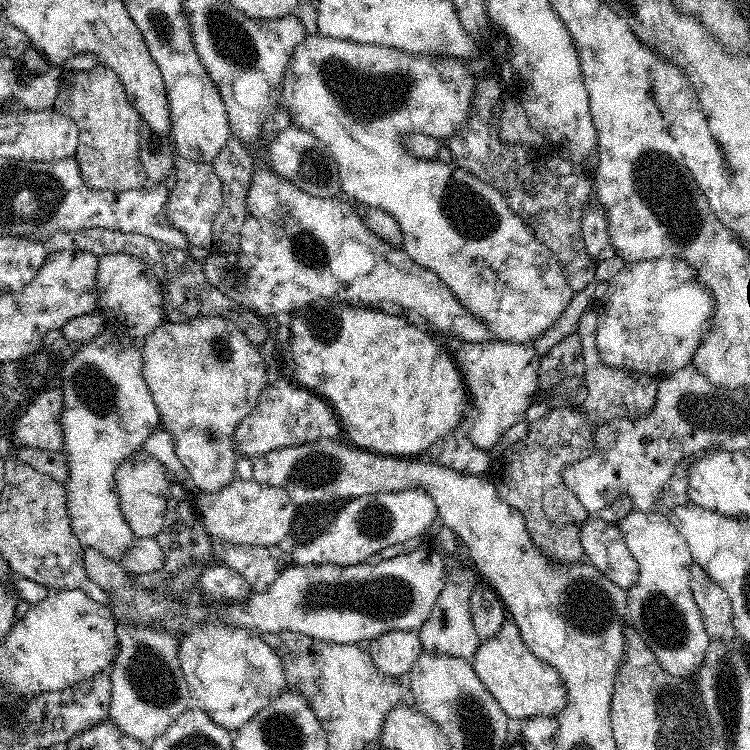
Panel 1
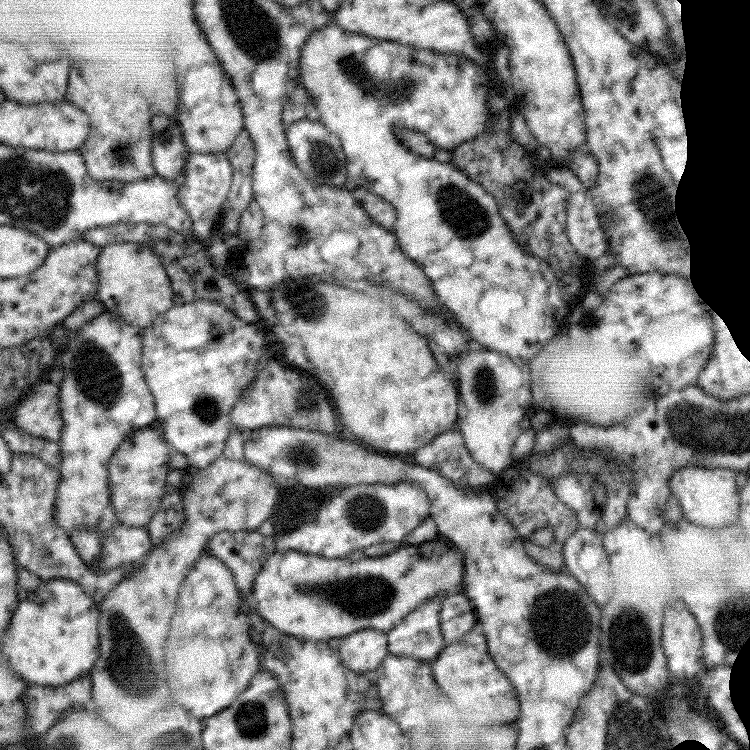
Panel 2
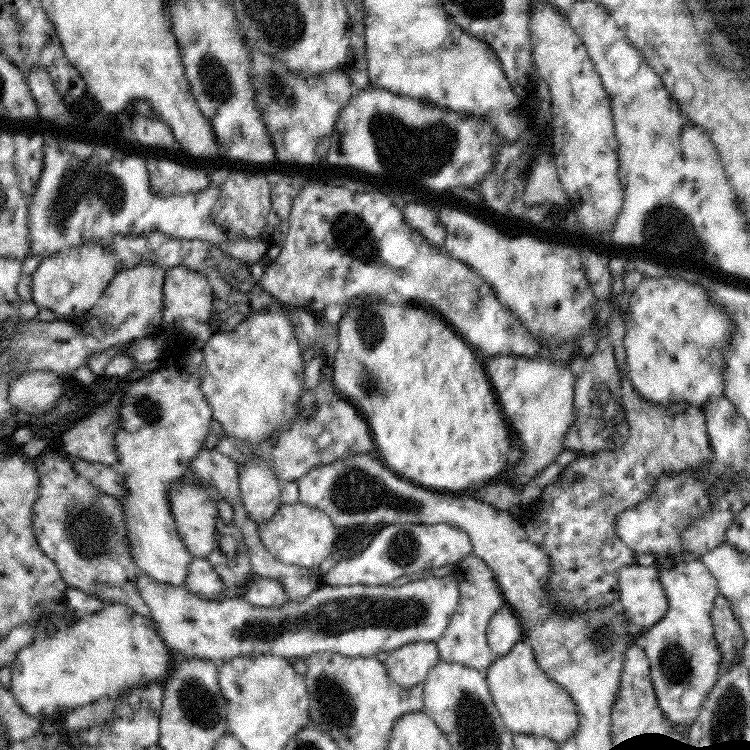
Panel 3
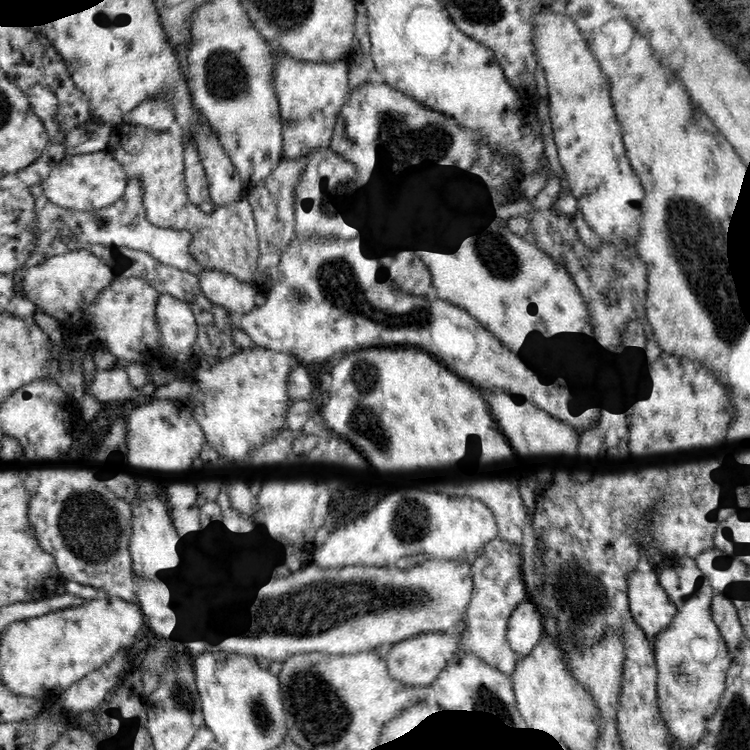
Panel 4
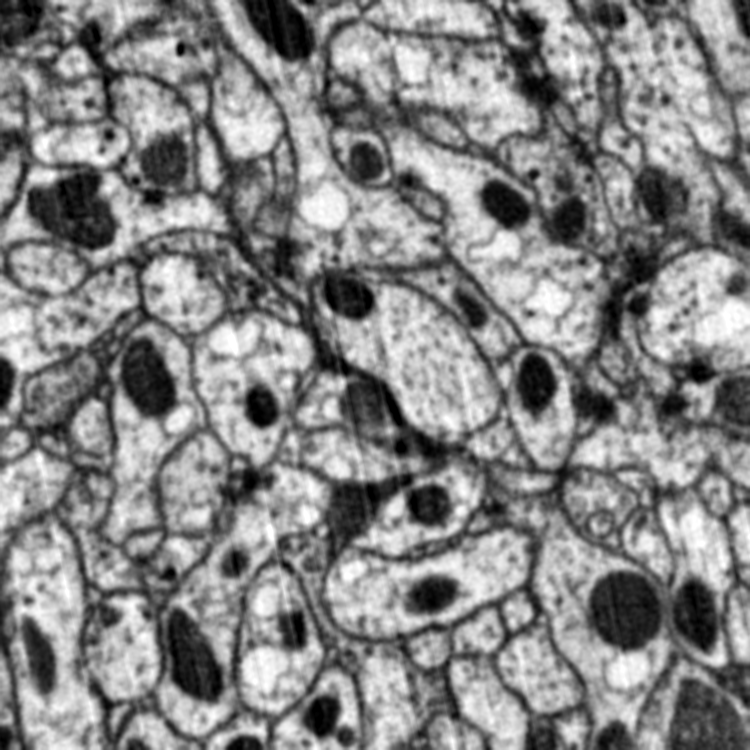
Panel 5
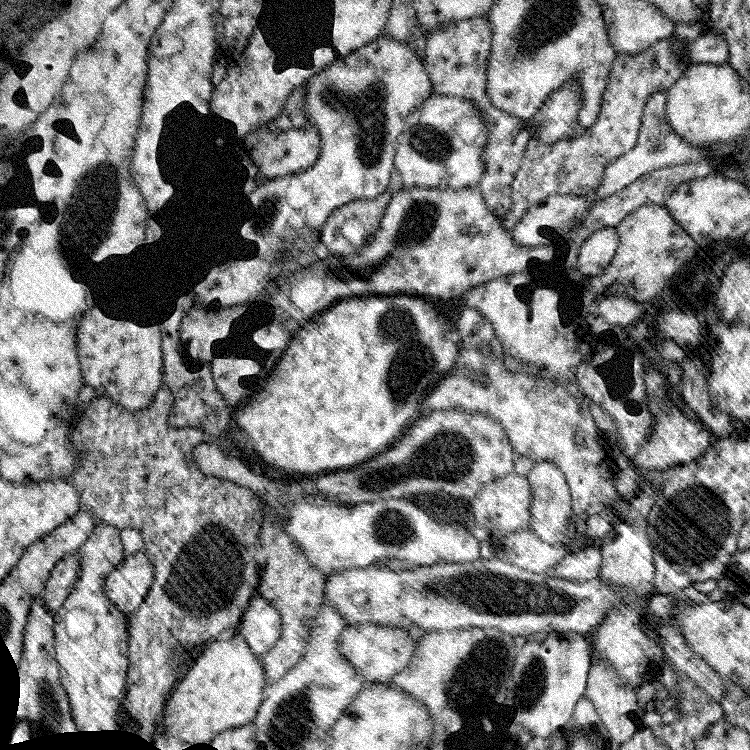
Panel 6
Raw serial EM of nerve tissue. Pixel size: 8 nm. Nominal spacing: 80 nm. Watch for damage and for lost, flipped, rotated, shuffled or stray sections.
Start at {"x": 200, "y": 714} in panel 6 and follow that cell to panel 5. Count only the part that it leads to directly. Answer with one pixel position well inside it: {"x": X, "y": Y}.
{"x": 529, "y": 666}

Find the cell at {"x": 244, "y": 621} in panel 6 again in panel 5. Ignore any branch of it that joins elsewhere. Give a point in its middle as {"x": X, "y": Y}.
{"x": 518, "y": 611}

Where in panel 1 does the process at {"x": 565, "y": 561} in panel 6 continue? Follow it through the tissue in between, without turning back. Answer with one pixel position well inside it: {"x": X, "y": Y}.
{"x": 147, "y": 557}

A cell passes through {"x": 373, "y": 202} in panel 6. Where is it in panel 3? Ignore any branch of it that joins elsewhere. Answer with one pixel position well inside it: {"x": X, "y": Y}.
{"x": 427, "y": 221}

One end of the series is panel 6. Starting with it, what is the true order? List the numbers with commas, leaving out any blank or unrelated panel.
6, 4, 3, 1, 2, 5

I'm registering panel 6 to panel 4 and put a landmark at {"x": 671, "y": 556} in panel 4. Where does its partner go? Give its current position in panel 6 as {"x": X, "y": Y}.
{"x": 118, "y": 528}

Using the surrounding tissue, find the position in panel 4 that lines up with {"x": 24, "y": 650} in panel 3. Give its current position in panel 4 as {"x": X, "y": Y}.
{"x": 15, "y": 630}

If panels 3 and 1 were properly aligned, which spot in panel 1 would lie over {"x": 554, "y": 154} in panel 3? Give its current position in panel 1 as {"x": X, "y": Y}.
{"x": 524, "y": 100}

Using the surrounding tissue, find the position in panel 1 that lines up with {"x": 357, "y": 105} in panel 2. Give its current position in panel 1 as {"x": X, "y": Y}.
{"x": 342, "y": 109}

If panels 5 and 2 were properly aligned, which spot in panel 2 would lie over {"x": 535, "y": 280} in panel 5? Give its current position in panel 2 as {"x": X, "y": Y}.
{"x": 486, "y": 289}

